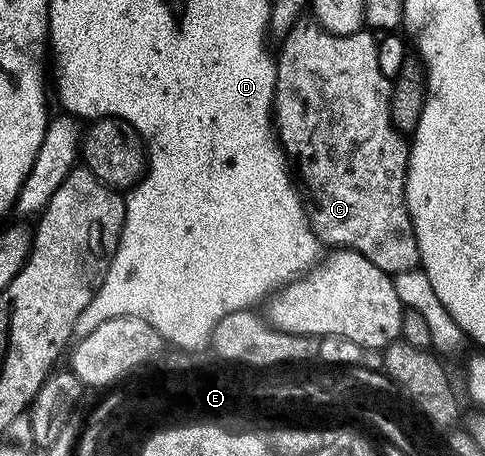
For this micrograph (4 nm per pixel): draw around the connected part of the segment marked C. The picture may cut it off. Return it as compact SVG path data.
M316 23L294 25L280 42L281 54L278 52L275 57L277 90L272 118L275 136L307 198L309 223L317 240L325 247L354 249L384 273L398 275L416 270L421 252L405 202L410 142L393 125L393 87L390 74L379 71L377 43L378 38L369 31L335 35Z

